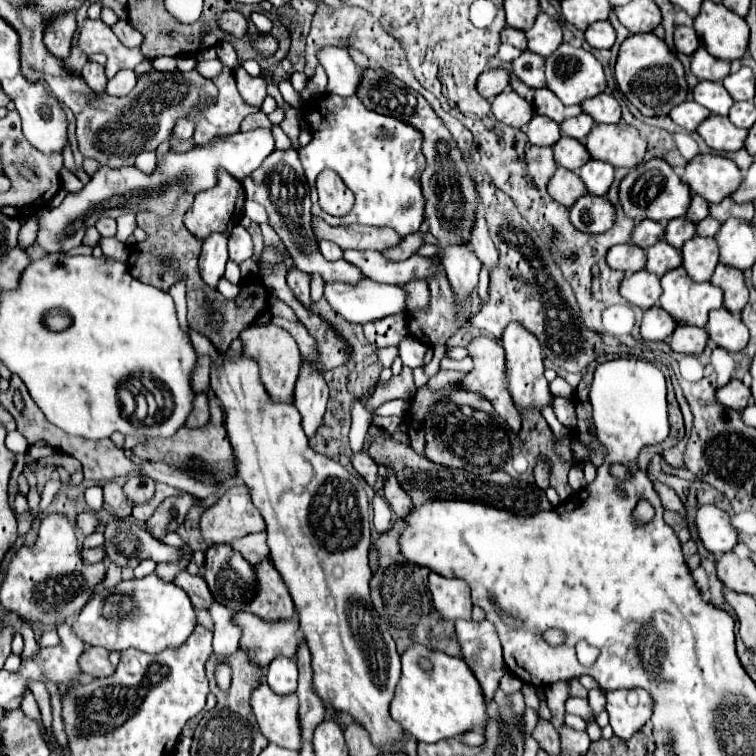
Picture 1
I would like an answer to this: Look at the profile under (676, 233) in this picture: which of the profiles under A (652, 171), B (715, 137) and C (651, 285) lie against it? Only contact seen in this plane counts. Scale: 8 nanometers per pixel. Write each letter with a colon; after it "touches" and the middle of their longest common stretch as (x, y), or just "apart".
A: touches (674, 218)
B: apart
C: apart

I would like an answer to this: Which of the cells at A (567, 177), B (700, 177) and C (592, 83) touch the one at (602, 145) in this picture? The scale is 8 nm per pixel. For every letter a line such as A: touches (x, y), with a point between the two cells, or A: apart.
A: apart
B: apart
C: apart

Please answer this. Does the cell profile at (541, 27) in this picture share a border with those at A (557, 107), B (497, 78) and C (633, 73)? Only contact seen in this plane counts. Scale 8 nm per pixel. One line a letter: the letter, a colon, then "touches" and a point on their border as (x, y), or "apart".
A: apart
B: apart
C: apart

